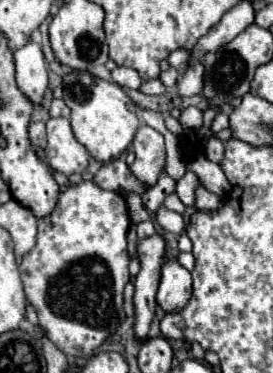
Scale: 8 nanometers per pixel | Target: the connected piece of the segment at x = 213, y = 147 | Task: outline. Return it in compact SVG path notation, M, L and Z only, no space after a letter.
M212 135L206 145L205 156L220 165L224 157L224 143Z

